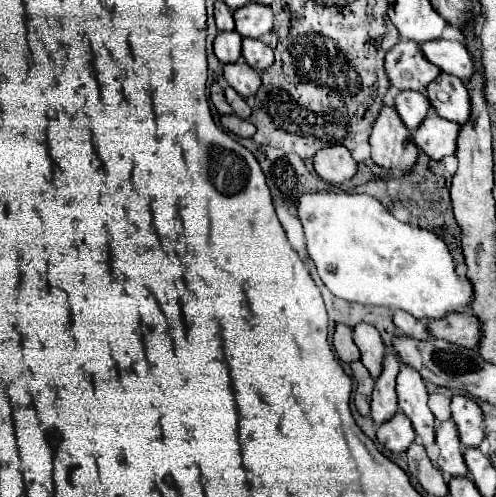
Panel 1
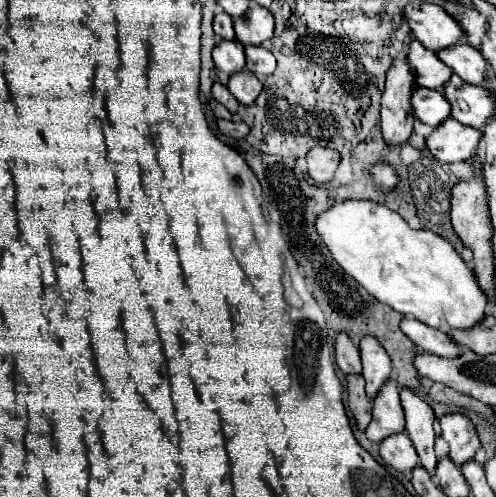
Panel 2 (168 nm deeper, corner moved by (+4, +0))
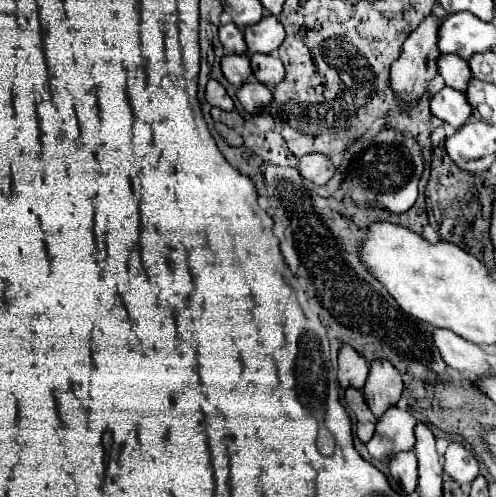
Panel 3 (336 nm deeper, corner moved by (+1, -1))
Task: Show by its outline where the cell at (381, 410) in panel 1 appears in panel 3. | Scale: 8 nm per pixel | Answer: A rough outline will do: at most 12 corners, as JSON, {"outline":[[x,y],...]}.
{"outline":[[389,407],[367,443],[369,453],[389,463],[413,449],[417,419]]}

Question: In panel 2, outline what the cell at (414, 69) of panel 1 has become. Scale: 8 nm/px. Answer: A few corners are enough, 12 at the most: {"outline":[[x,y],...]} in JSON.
{"outline":[[418,40],[408,62],[416,84],[440,90],[452,70]]}

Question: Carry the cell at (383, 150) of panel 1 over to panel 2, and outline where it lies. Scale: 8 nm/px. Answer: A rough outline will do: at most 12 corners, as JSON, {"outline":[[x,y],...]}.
{"outline":[[406,58],[386,74],[380,128],[388,144],[412,134],[416,90]]}

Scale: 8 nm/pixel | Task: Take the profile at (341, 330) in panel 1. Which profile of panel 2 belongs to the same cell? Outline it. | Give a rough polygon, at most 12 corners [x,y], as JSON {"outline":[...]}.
{"outline":[[336,336],[336,364],[342,374],[362,372],[358,346]]}

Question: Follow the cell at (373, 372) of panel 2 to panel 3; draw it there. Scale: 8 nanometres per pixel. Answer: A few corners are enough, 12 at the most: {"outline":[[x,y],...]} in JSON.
{"outline":[[375,359],[363,387],[381,417],[399,401],[403,381],[389,361]]}

